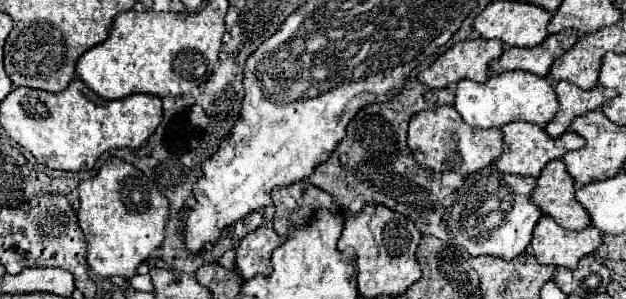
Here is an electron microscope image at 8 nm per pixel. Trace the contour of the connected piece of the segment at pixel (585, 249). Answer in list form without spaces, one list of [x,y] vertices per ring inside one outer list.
[[[545,214],[533,230],[531,250],[539,264],[555,264],[575,270],[577,262],[583,256],[593,254],[601,242],[601,234],[593,226],[581,232],[569,232]]]

